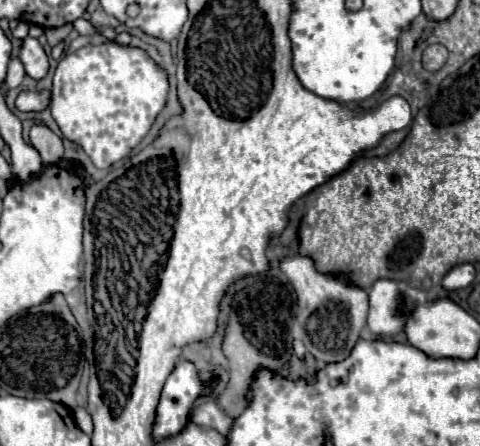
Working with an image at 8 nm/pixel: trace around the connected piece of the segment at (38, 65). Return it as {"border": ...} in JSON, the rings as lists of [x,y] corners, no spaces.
{"border":[[[26,36],[20,46],[20,60],[26,68],[26,74],[34,80],[40,80],[48,72],[48,56],[36,38]]]}

